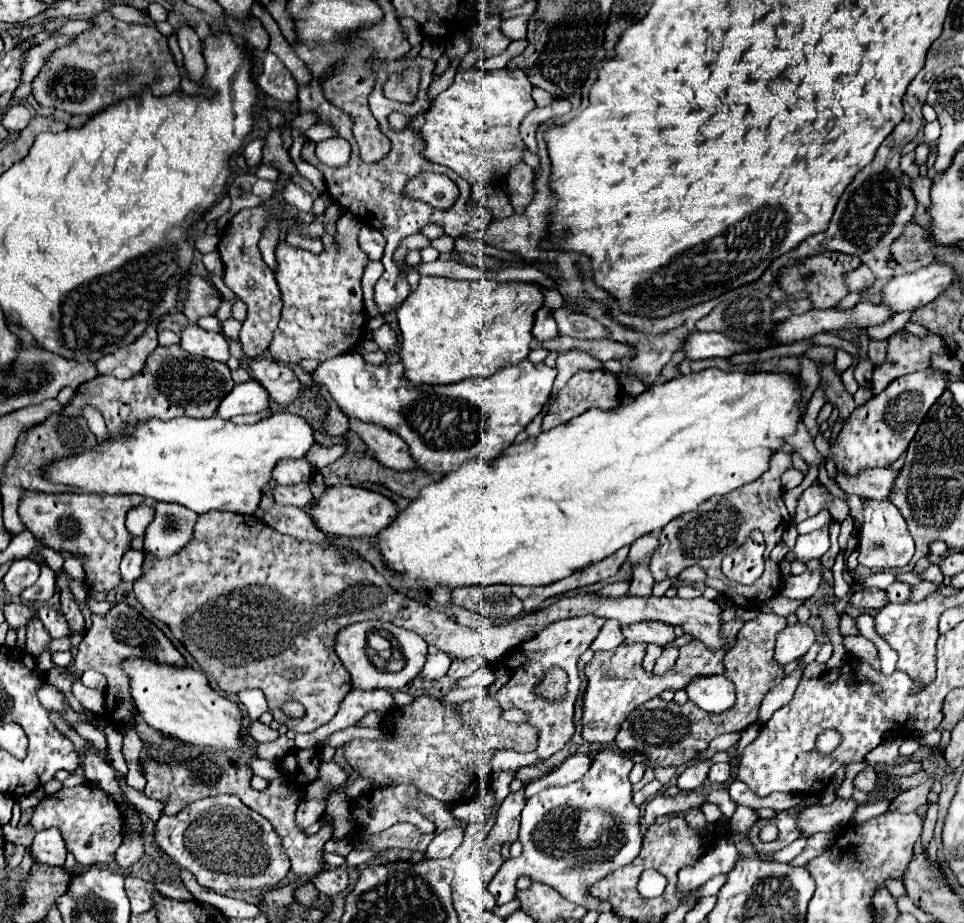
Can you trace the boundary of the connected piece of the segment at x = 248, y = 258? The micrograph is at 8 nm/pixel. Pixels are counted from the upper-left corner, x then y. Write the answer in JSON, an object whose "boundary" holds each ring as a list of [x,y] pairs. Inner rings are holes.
{"boundary":[[[266,206],[240,210],[224,228],[224,236],[220,238],[220,244],[218,244],[218,252],[226,270],[224,284],[247,306],[246,320],[240,330],[240,342],[248,358],[258,358],[268,350],[274,330],[280,322],[280,310],[282,310],[280,290],[274,280],[274,272],[266,266],[258,250],[262,228],[270,216],[272,216],[272,210],[268,210]]]}

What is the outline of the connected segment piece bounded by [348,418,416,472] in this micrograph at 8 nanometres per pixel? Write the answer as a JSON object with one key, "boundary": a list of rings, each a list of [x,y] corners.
{"boundary":[[[348,418],[348,426],[366,442],[368,450],[372,450],[380,464],[396,472],[416,468],[408,446],[400,440],[400,436],[396,436],[396,432],[388,432],[388,428],[380,428],[378,424],[362,424],[356,418]]]}

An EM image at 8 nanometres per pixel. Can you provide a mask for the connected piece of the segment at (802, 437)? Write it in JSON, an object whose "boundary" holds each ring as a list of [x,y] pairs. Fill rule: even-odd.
{"boundary":[[[804,422],[800,424],[800,428],[796,428],[796,432],[792,436],[788,436],[788,440],[784,440],[786,444],[790,444],[804,460],[806,464],[822,464],[822,456],[818,454],[818,450],[814,448],[812,436],[808,432],[808,428],[804,426]]]}

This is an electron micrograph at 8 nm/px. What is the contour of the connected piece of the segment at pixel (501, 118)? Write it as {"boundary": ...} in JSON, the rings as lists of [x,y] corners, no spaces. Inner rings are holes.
{"boundary":[[[520,68],[458,72],[454,84],[436,96],[424,116],[424,156],[434,164],[448,166],[468,184],[500,182],[500,178],[522,160],[524,142],[518,126],[520,120],[536,106],[530,92],[532,84]]]}

